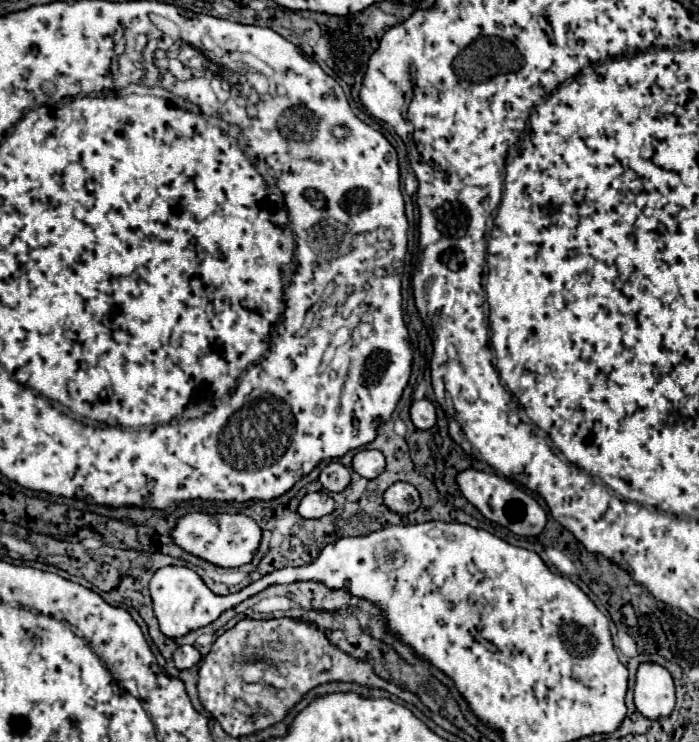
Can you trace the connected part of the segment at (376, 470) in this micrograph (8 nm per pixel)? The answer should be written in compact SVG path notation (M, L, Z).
M360 450L352 460L352 468L362 478L376 478L384 470L384 454L378 450Z

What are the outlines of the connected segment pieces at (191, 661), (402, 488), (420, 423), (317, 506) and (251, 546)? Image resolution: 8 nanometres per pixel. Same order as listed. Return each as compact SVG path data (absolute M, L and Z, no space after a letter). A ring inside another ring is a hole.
M180 646L174 652L172 660L174 660L178 670L188 670L188 668L194 668L200 662L200 652L194 646Z
M396 482L384 492L384 504L396 514L410 514L418 510L420 494L412 484Z
M416 400L410 408L410 418L414 422L416 428L420 430L426 430L426 428L432 428L434 422L436 422L436 408L430 400Z
M324 492L306 494L298 506L298 514L302 518L322 518L322 516L330 514L332 510L334 510L334 500Z
M206 512L184 514L170 530L174 544L178 544L182 550L222 568L238 568L242 564L248 564L260 544L260 534L262 534L260 526L244 514L206 514Z

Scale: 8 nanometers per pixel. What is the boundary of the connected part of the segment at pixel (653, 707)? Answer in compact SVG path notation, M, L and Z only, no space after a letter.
M642 664L636 674L634 704L648 720L668 718L676 704L670 672L658 664Z

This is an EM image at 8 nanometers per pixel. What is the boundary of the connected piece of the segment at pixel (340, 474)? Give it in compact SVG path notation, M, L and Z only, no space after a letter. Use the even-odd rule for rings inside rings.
M330 462L322 468L320 476L318 476L320 484L330 490L330 492L342 492L348 484L350 484L350 472L344 464L340 462Z

